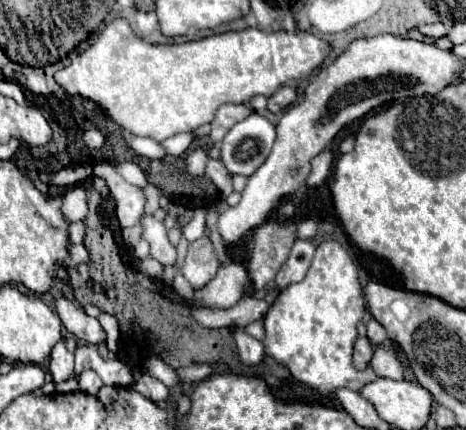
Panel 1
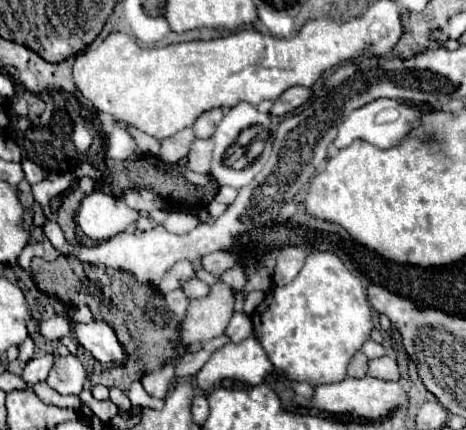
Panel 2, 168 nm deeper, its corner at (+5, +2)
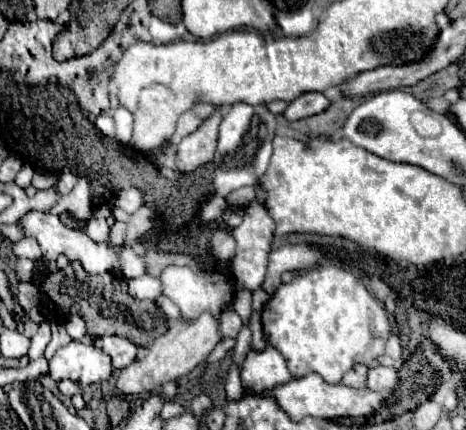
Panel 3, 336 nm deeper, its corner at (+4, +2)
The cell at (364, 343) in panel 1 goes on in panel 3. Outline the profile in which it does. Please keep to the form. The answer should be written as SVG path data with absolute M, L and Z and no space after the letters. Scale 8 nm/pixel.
M354 365L354 369L350 369L344 377L342 377L342 385L348 385L348 387L366 387L366 373L368 373L368 367L366 365Z

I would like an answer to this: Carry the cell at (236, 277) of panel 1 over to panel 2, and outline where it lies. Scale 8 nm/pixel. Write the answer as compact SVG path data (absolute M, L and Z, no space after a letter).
M215 283L209 297L193 299L179 325L179 343L189 347L191 343L205 343L223 335L233 315L233 301L233 291L225 283Z

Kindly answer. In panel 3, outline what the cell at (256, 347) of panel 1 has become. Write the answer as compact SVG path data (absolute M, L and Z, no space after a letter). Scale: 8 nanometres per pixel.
M268 345L262 351L256 351L256 349L248 351L246 359L240 363L240 379L246 391L266 393L290 381L292 375L280 351Z

